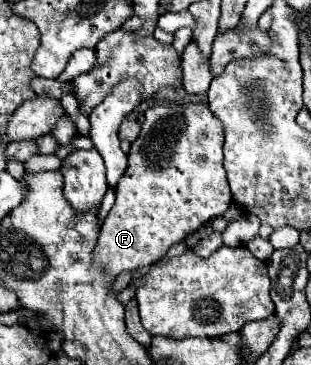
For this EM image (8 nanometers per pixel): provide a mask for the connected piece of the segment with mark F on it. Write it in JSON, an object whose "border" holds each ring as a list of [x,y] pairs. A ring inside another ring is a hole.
{"border":[[[157,104],[145,112],[139,138],[131,144],[129,166],[115,186],[115,204],[101,226],[93,260],[101,272],[115,282],[121,272],[147,268],[163,258],[167,250],[199,230],[201,224],[225,214],[231,206],[231,192],[223,168],[223,130],[207,104]]]}

